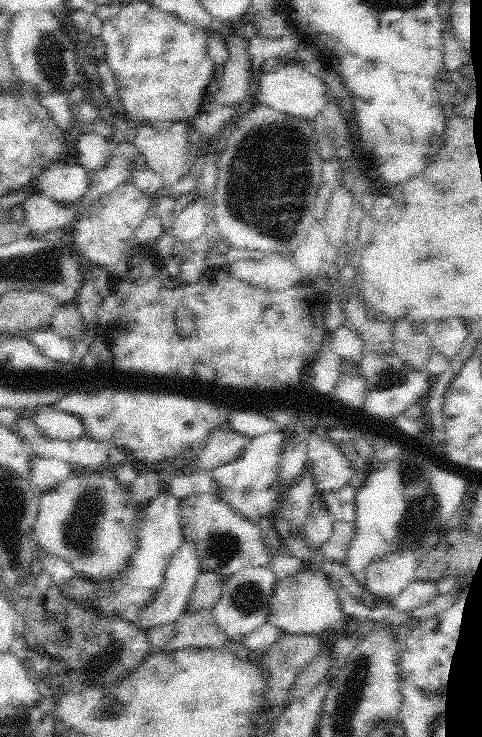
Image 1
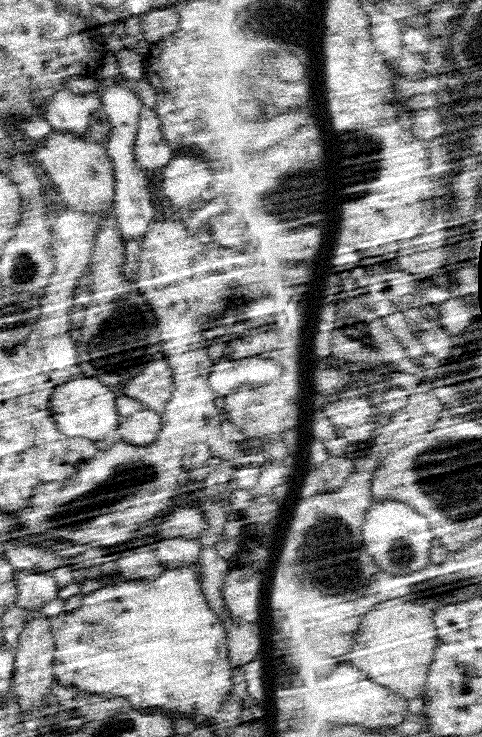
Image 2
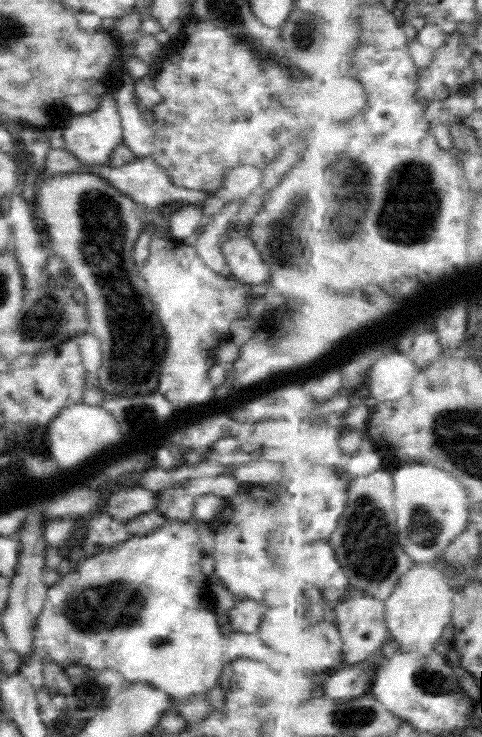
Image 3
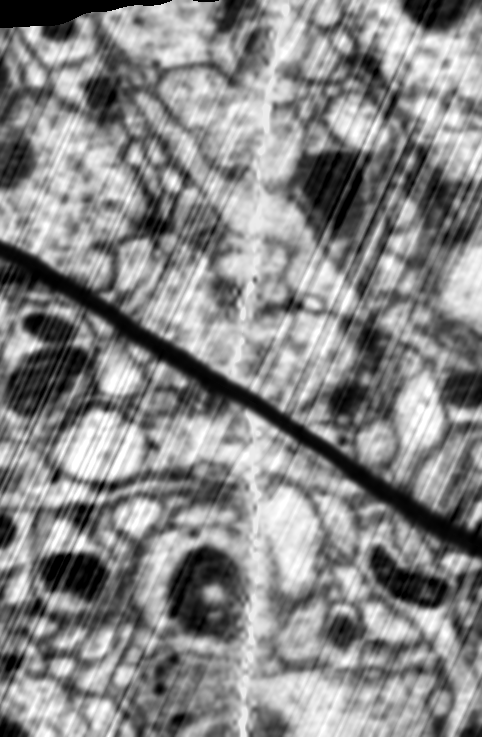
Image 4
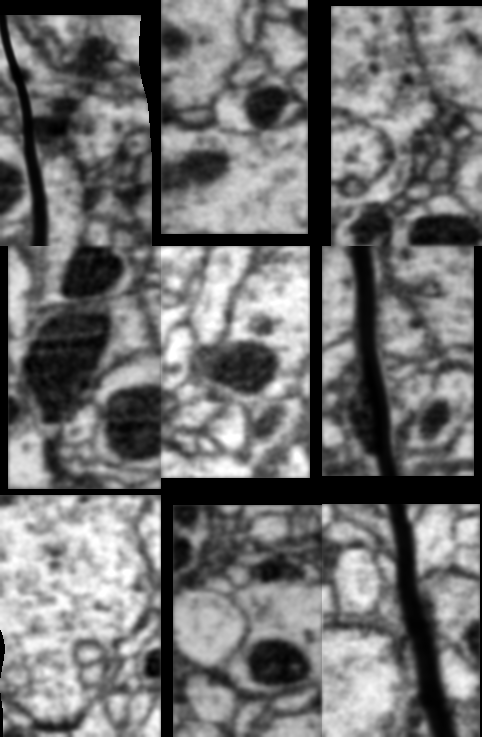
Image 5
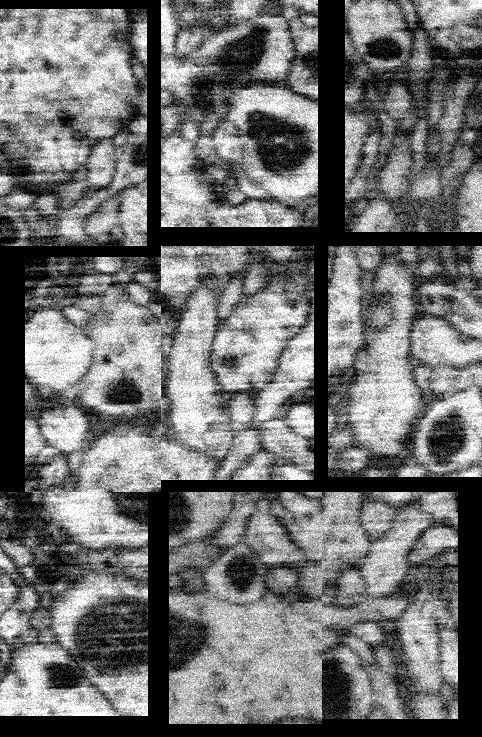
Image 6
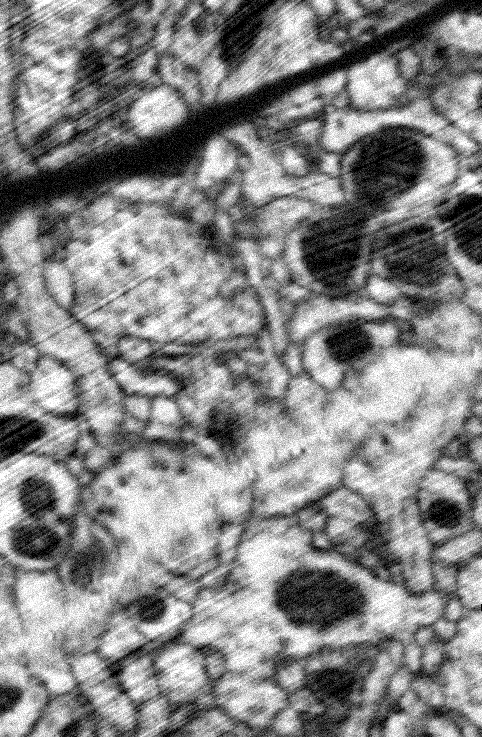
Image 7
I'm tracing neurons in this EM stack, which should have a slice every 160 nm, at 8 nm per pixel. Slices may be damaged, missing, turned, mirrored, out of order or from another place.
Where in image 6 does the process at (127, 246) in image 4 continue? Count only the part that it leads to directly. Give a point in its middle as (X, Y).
(101, 166)

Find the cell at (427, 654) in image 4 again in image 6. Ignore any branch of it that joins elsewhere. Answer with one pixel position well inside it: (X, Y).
(338, 543)

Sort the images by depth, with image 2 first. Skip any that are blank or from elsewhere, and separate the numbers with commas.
2, 3, 7, 1, 4, 6, 5

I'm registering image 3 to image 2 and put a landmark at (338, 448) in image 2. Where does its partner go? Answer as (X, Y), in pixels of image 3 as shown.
(375, 424)

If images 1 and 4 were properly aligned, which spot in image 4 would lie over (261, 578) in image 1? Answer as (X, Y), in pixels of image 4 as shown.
(364, 617)

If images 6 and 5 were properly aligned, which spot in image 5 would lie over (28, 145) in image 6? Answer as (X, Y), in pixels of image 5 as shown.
(42, 666)

